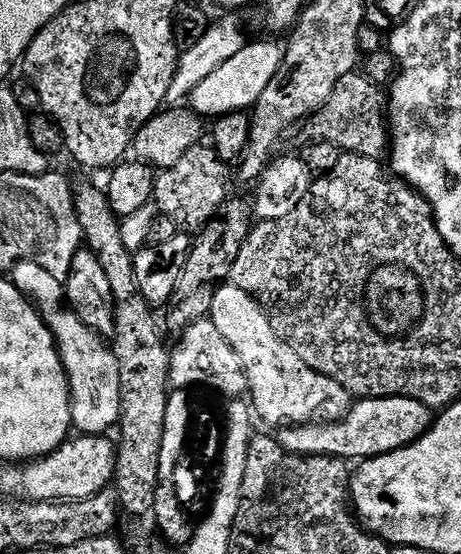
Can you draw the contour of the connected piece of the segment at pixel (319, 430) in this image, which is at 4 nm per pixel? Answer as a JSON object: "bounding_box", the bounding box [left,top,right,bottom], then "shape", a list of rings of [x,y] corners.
{"bounding_box":[279,396,435,462],"shape":[[[370,396],[361,398],[350,407],[346,416],[342,416],[336,422],[314,422],[312,424],[299,424],[296,426],[285,426],[280,429],[279,441],[286,453],[308,456],[339,456],[345,461],[364,462],[373,456],[382,456],[388,452],[394,452],[400,448],[413,444],[418,438],[425,435],[433,427],[435,419],[434,409],[429,408],[423,402],[406,396]]]}

